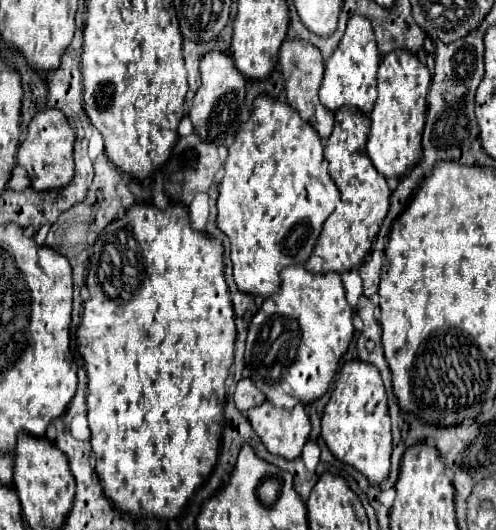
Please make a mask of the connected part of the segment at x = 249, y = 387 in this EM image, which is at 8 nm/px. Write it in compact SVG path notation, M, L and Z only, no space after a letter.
M243 378L237 388L235 388L235 404L241 412L247 412L249 408L253 406L259 406L265 402L265 396L263 392L249 380L249 378Z

